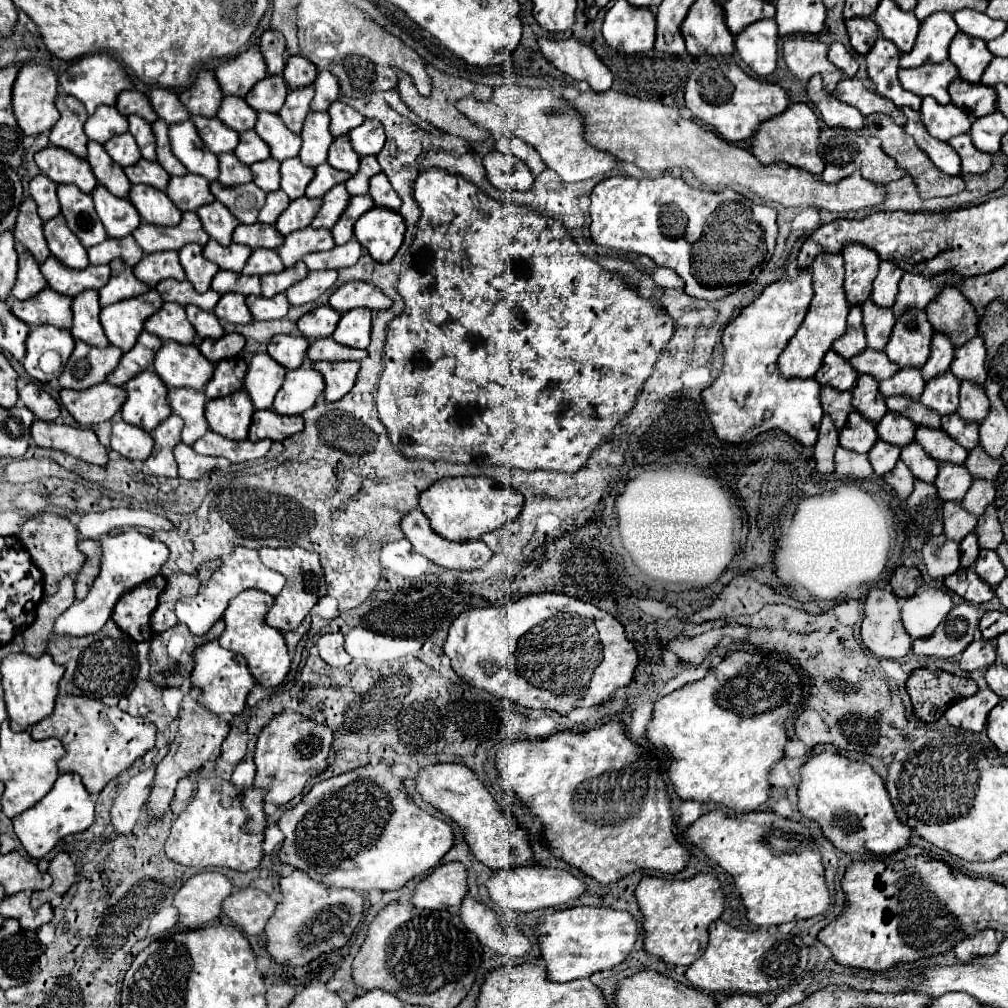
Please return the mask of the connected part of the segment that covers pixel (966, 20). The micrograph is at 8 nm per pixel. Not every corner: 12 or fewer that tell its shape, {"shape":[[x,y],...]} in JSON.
{"shape":[[973,9],[953,13],[965,35],[983,41],[999,37],[1005,21]]}

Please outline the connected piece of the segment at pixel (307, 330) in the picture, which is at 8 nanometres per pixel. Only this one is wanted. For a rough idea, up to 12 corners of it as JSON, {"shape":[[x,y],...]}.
{"shape":[[329,305],[303,315],[297,327],[309,341],[333,335],[339,311]]}

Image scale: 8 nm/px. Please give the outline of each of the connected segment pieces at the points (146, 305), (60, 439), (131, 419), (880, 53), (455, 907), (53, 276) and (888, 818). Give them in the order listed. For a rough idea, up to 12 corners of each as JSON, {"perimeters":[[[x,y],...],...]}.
{"perimeters":[[[155,289],[101,309],[111,345],[129,351],[147,317],[161,309]],[[33,421],[31,437],[105,465],[107,449],[91,429]],[[153,371],[125,385],[123,421],[153,431],[171,415]],[[879,37],[865,55],[881,97],[897,107],[921,107],[921,97],[897,79],[899,51]],[[445,863],[415,885],[411,903],[457,913],[465,865]],[[53,255],[41,263],[49,287],[75,297],[101,289],[109,265],[71,269]],[[829,751],[801,767],[797,809],[845,853],[905,849],[871,765]]]}

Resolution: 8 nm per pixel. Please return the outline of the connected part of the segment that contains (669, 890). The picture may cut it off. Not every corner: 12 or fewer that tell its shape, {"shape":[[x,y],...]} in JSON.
{"shape":[[643,877],[645,951],[687,967],[723,913],[719,881]]}

